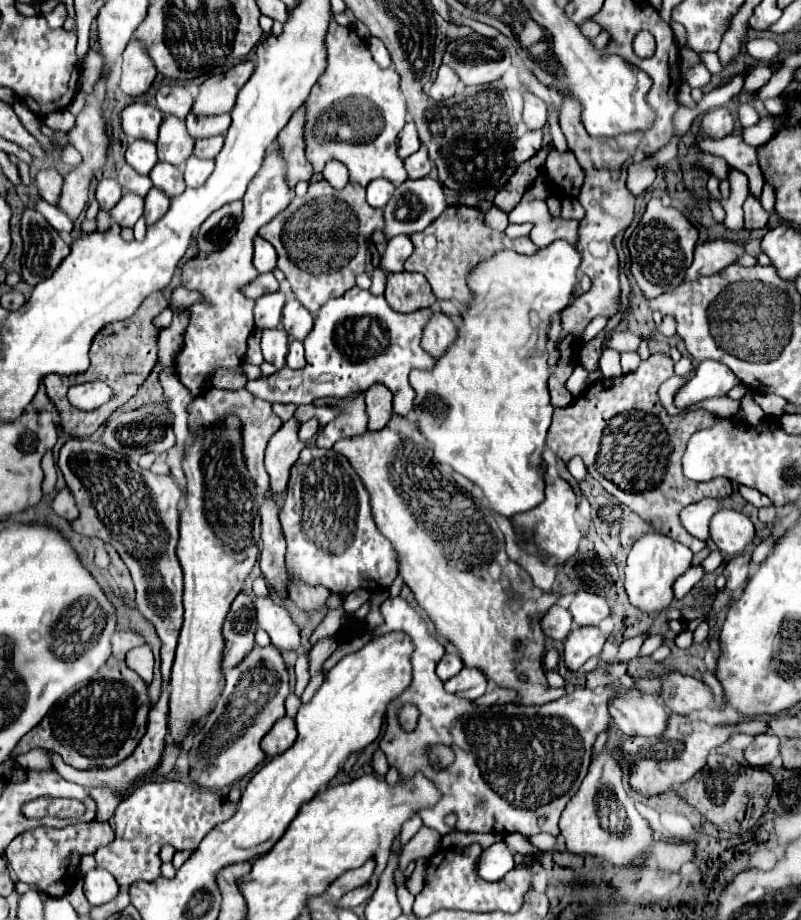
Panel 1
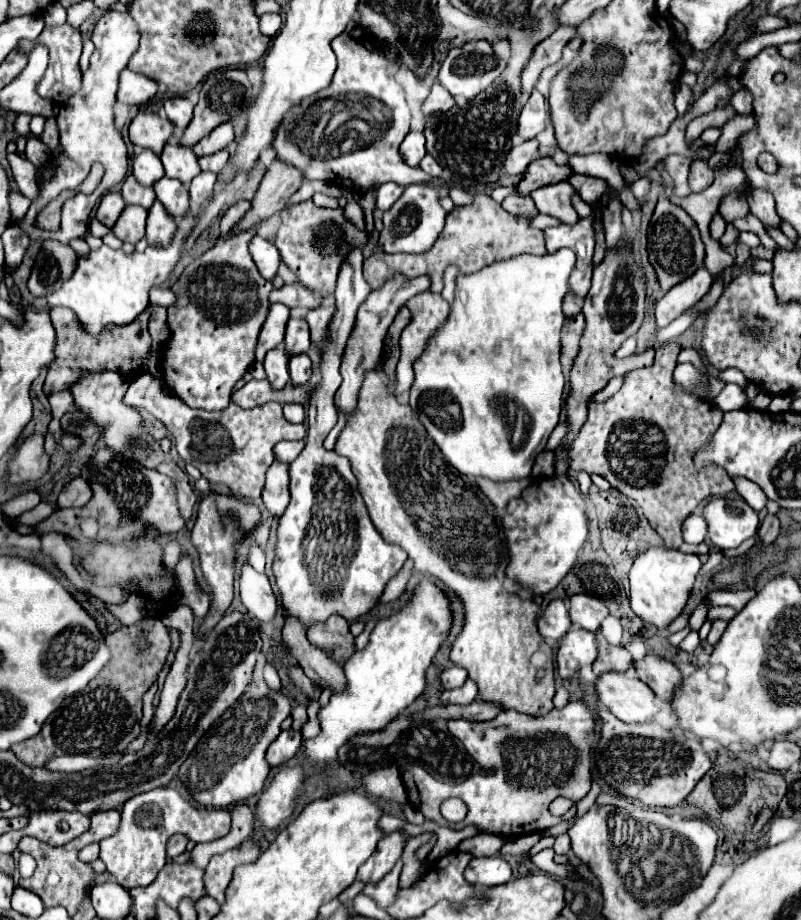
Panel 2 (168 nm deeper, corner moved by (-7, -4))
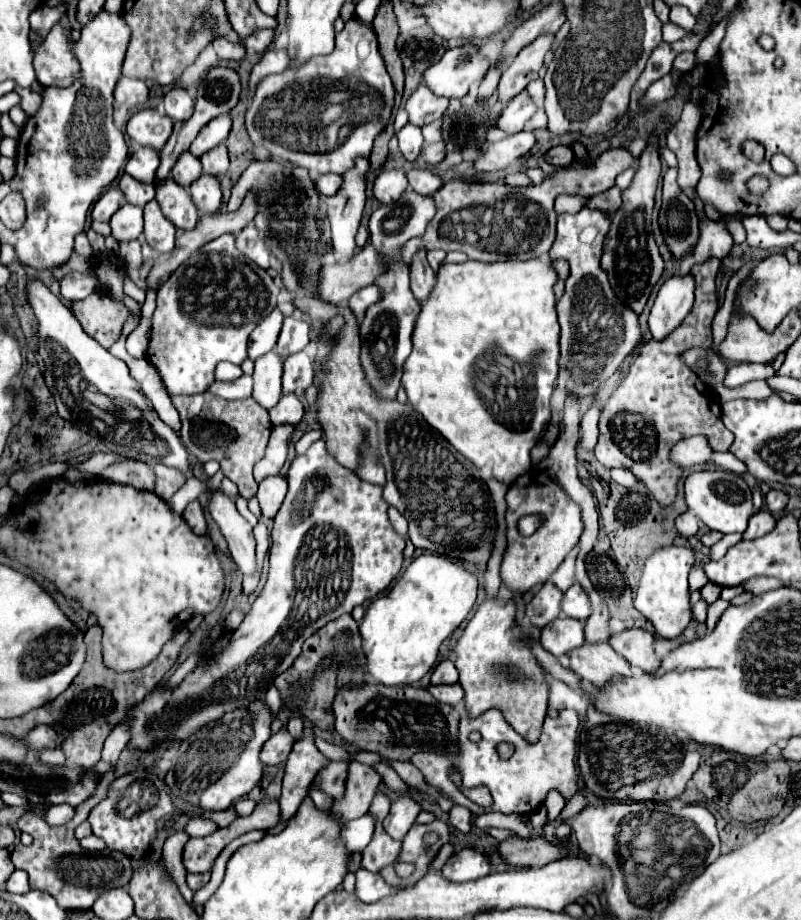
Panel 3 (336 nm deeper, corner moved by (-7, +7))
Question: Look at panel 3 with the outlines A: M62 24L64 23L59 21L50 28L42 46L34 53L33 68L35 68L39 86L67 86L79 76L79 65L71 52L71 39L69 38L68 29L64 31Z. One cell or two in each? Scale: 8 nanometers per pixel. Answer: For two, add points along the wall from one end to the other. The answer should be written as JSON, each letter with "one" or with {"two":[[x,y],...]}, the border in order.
{"A":"one"}

